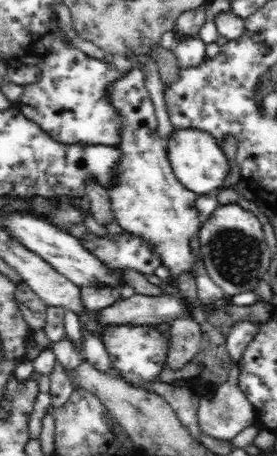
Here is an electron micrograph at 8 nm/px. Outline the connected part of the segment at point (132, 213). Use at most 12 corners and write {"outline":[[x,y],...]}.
{"outline":[[144,74],[108,87],[124,118],[115,221],[173,277],[195,275],[199,195],[176,177]]}

